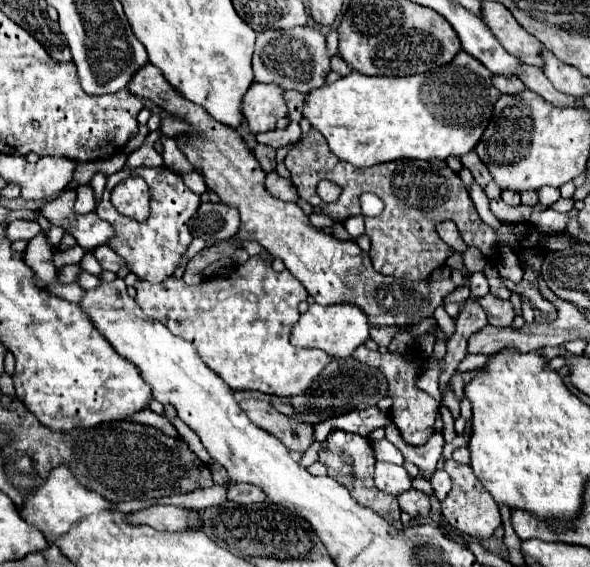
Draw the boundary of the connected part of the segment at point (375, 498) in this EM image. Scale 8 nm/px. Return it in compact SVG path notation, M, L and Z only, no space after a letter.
M334 430L322 442L322 452L318 454L318 462L328 468L328 476L330 478L334 478L338 484L342 484L344 488L348 488L348 492L352 494L352 498L358 504L362 504L362 506L372 508L374 512L378 512L394 528L402 528L400 506L398 506L396 498L390 496L390 494L386 494L386 492L380 492L374 486L374 464L376 464L376 458L374 458L374 452L372 452L372 446L370 446L370 440L368 438L358 436L358 434L352 434L352 432Z

